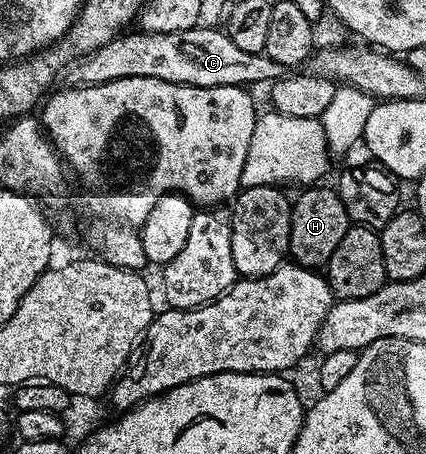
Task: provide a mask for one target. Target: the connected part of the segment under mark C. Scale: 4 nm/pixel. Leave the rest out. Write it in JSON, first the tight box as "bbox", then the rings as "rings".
{"bbox":[70,26,285,88],"rings":[[[200,26],[193,30],[177,30],[173,34],[130,31],[110,40],[101,50],[83,57],[70,69],[70,83],[104,84],[117,78],[161,78],[174,84],[188,84],[198,88],[213,86],[252,86],[279,80],[285,75],[281,62],[273,62],[267,53],[241,50],[226,31]]]}

